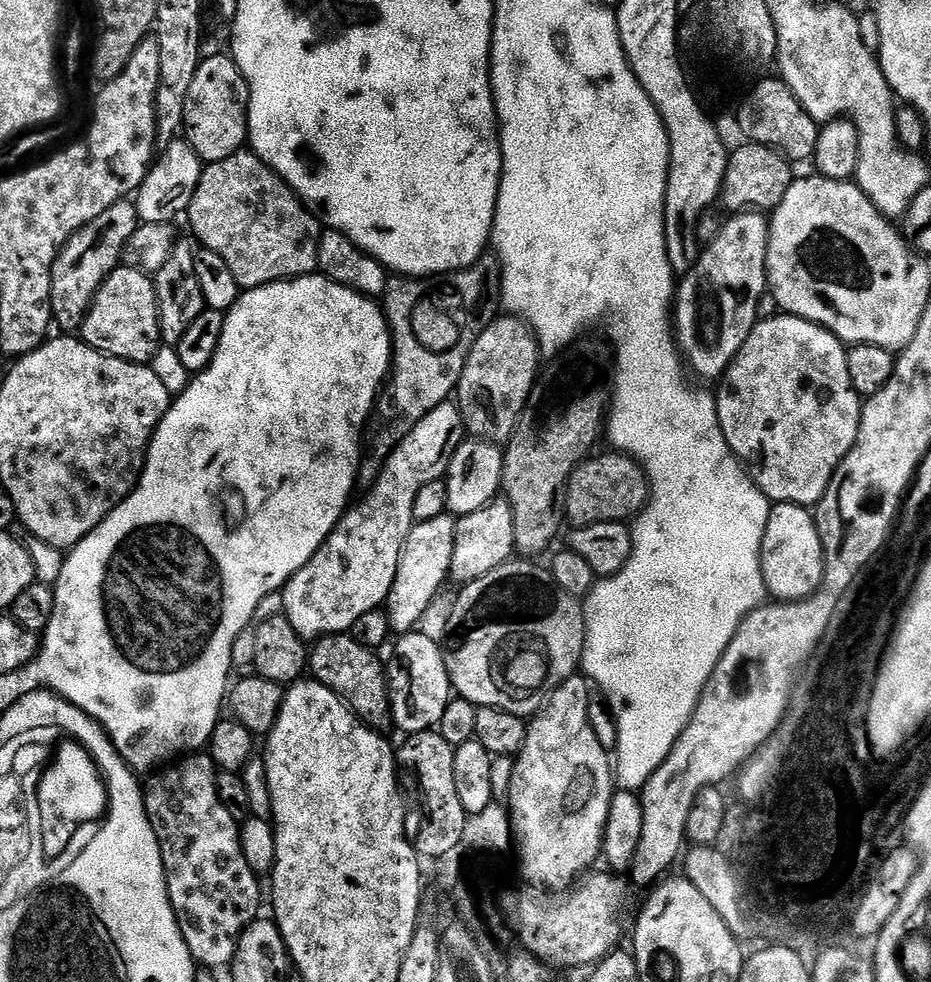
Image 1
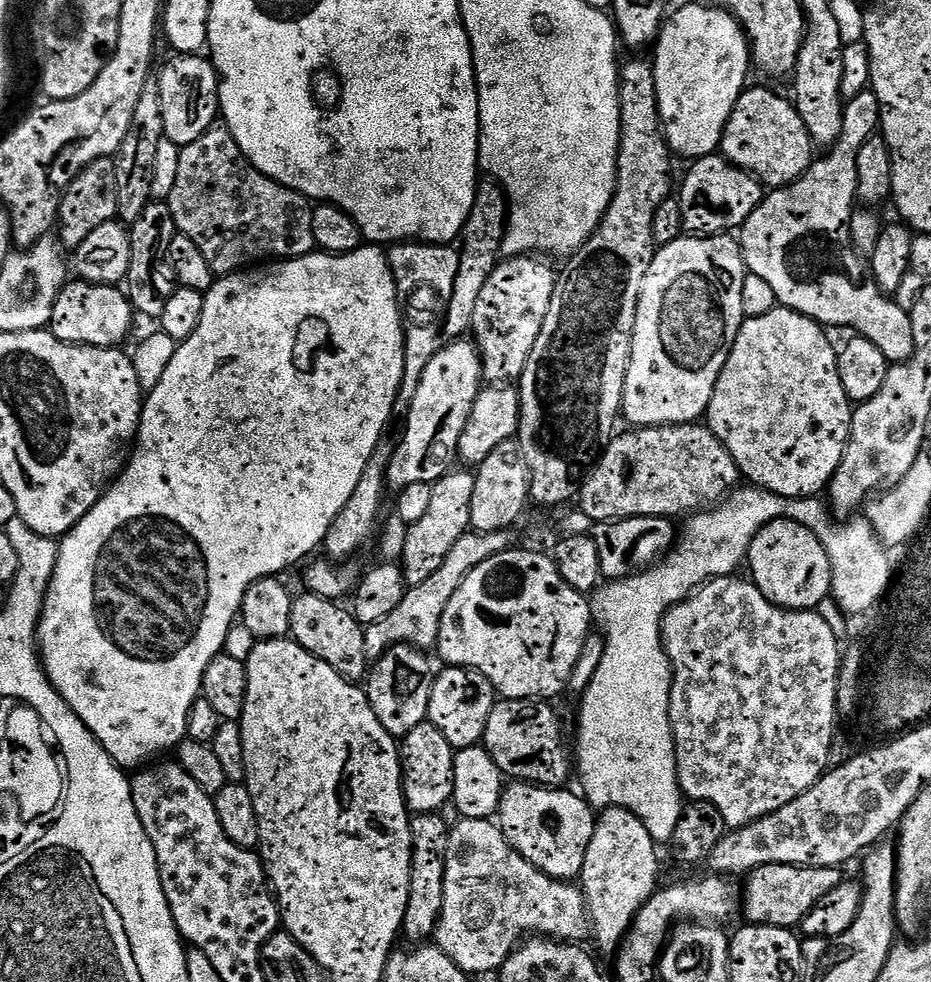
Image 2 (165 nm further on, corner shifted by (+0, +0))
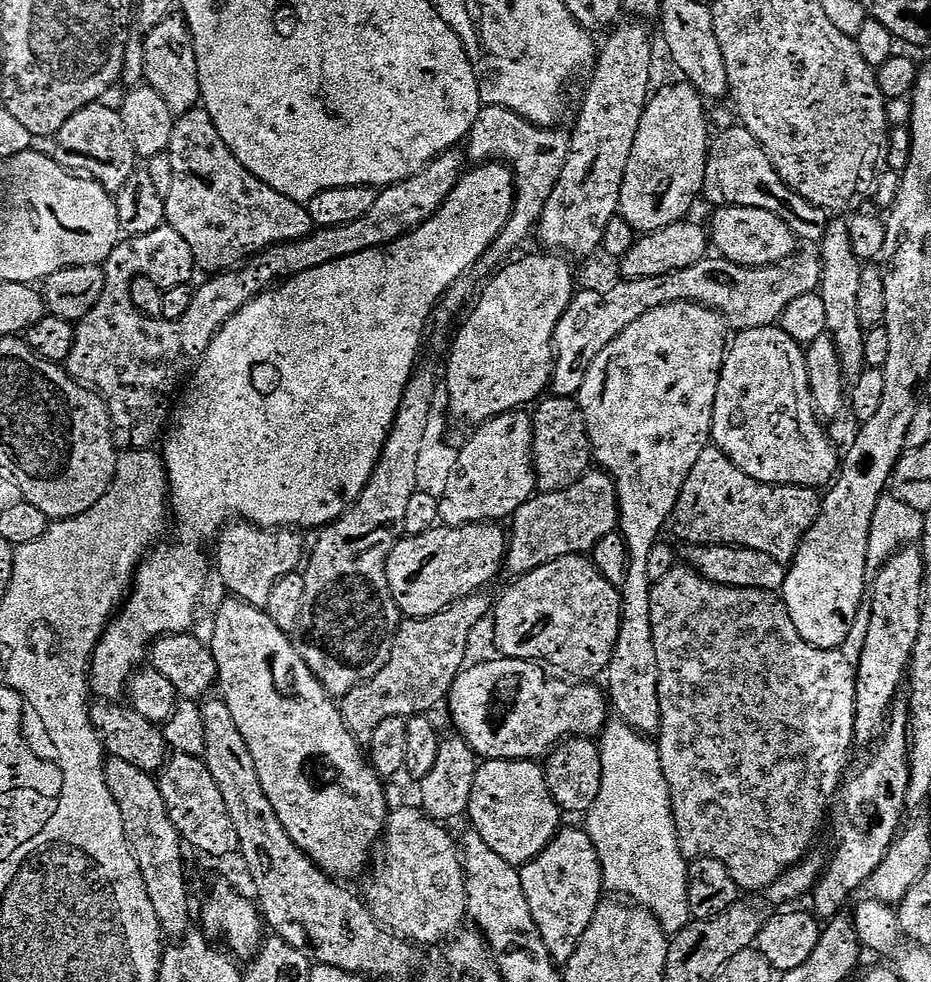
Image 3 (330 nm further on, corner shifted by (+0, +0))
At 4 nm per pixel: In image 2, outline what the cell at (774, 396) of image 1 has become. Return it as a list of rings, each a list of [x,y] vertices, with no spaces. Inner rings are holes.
[[[777,306],[766,314],[745,319],[738,333],[733,348],[729,352],[728,361],[725,362],[721,370],[717,384],[714,386],[713,397],[710,398],[709,408],[706,415],[706,424],[712,429],[724,444],[729,454],[733,456],[734,462],[740,468],[743,479],[751,482],[755,487],[774,496],[782,496],[785,500],[803,500],[805,498],[816,498],[829,487],[832,477],[839,468],[839,464],[846,454],[848,441],[851,438],[852,413],[854,411],[853,401],[848,399],[846,390],[842,386],[842,378],[838,372],[837,349],[832,349],[832,344],[828,341],[828,336],[823,327],[811,320],[809,316],[804,316],[800,312],[795,312],[792,308]]]

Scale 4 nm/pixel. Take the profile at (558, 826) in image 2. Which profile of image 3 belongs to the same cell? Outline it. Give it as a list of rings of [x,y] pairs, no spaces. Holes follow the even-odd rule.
[[[583,827],[566,828],[557,831],[547,848],[519,869],[522,890],[526,894],[539,939],[551,959],[560,966],[567,965],[574,954],[576,943],[602,902],[600,892],[604,888],[600,859],[587,831]]]

